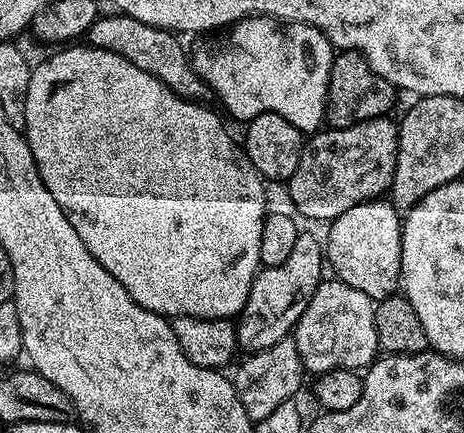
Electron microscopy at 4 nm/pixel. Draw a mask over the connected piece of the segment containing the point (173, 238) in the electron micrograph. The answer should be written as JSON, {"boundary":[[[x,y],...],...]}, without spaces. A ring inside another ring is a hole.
{"boundary":[[[77,43],[54,53],[57,53],[54,57],[47,58],[41,66],[33,69],[27,87],[23,136],[29,142],[29,150],[35,159],[37,170],[47,191],[51,191],[55,203],[59,203],[71,227],[75,227],[75,235],[83,239],[87,251],[91,251],[95,260],[121,284],[127,291],[127,295],[131,295],[131,299],[139,307],[152,313],[159,313],[166,319],[174,317],[236,318],[248,301],[253,278],[261,265],[259,239],[263,239],[263,223],[267,216],[266,182],[257,168],[250,163],[244,148],[238,142],[236,145],[232,135],[225,130],[225,125],[221,122],[222,114],[212,113],[214,111],[212,108],[176,97],[167,86],[159,83],[159,79],[147,75],[147,71],[139,71],[135,63],[127,63],[127,59],[111,51]]]}

